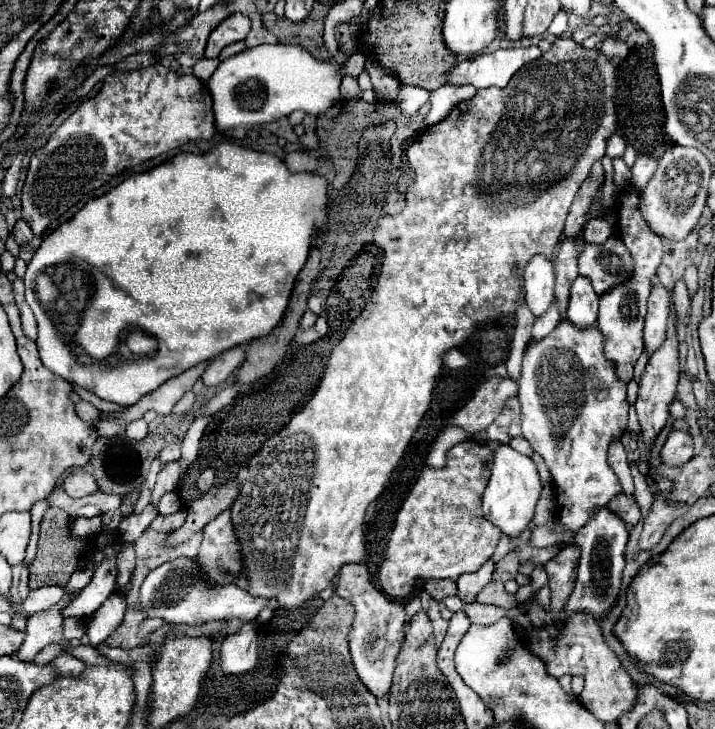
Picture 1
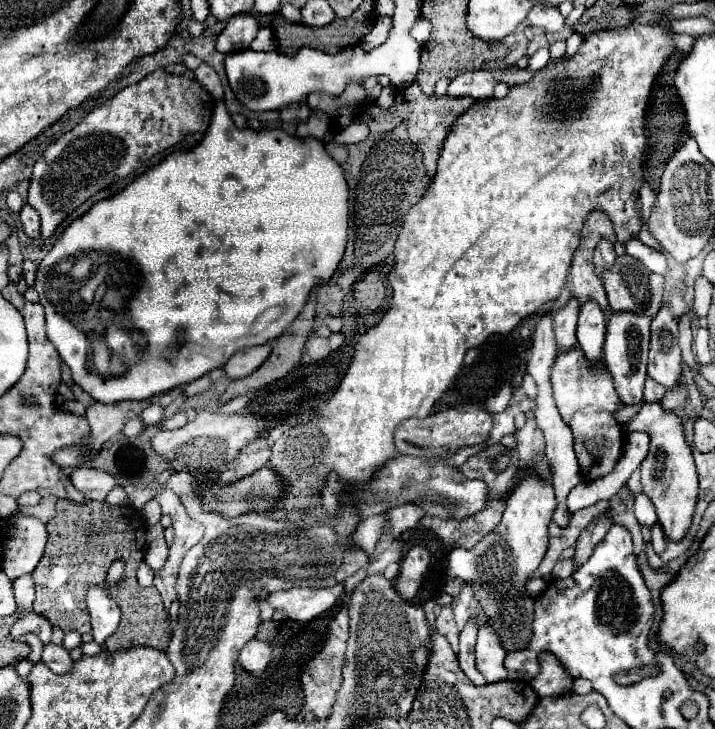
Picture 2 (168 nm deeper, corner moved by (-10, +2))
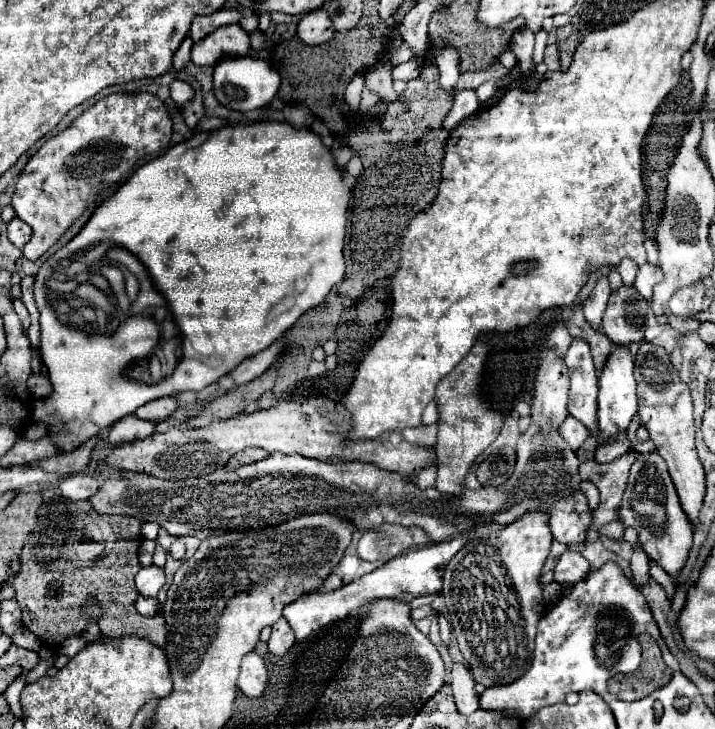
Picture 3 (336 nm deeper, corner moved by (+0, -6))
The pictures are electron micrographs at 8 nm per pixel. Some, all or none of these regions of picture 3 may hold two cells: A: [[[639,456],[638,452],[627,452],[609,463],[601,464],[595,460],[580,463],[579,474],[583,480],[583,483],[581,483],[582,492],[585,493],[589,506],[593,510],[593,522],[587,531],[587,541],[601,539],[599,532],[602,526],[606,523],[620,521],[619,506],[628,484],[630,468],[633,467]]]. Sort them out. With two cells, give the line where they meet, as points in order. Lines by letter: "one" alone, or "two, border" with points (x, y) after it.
A: two, border (583, 480), (589, 480), (597, 489), (598, 504), (594, 510)

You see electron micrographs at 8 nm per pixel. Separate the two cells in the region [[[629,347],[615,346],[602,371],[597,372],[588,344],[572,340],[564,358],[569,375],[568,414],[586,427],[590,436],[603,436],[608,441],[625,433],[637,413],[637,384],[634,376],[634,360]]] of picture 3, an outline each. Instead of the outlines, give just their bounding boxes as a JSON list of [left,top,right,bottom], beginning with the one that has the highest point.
[[563,340,599,438],[598,346,637,441]]

